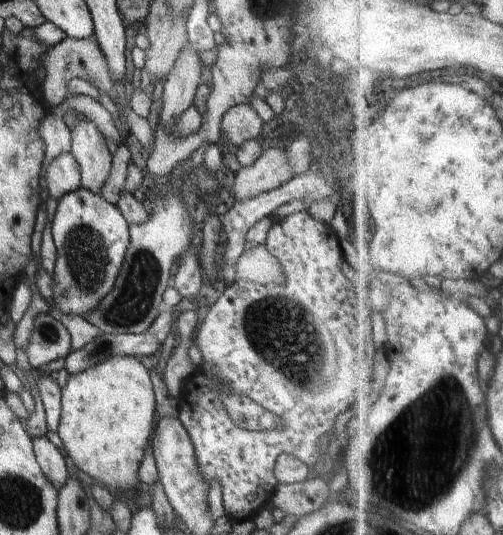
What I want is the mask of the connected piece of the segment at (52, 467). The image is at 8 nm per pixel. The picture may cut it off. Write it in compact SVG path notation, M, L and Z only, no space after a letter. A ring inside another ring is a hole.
M43 435L35 437L32 443L37 463L43 471L43 475L59 491L69 481L63 450L57 448L47 436Z

